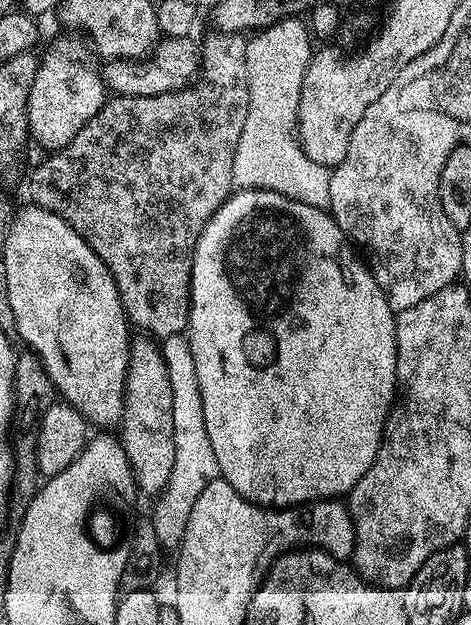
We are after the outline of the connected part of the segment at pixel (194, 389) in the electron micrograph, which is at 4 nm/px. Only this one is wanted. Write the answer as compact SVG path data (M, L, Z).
M185 335L169 336L161 341L164 366L168 368L168 382L172 385L172 434L176 434L176 462L172 462L172 478L168 478L166 491L153 501L154 529L163 549L177 550L182 546L184 530L196 498L208 486L208 482L219 479L216 453L208 439L208 426L204 426L204 402L200 399L200 381L196 379L196 362L192 359L192 346Z

